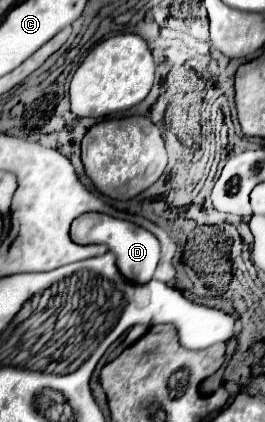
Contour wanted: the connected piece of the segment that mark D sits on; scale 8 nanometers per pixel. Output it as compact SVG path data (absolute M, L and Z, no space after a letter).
M84 213L74 219L70 237L78 245L90 245L90 243L106 243L108 249L116 255L116 265L120 273L132 281L132 283L146 283L152 279L154 269L160 259L160 243L158 239L146 231L144 227L124 221L124 219L114 219L106 213Z

